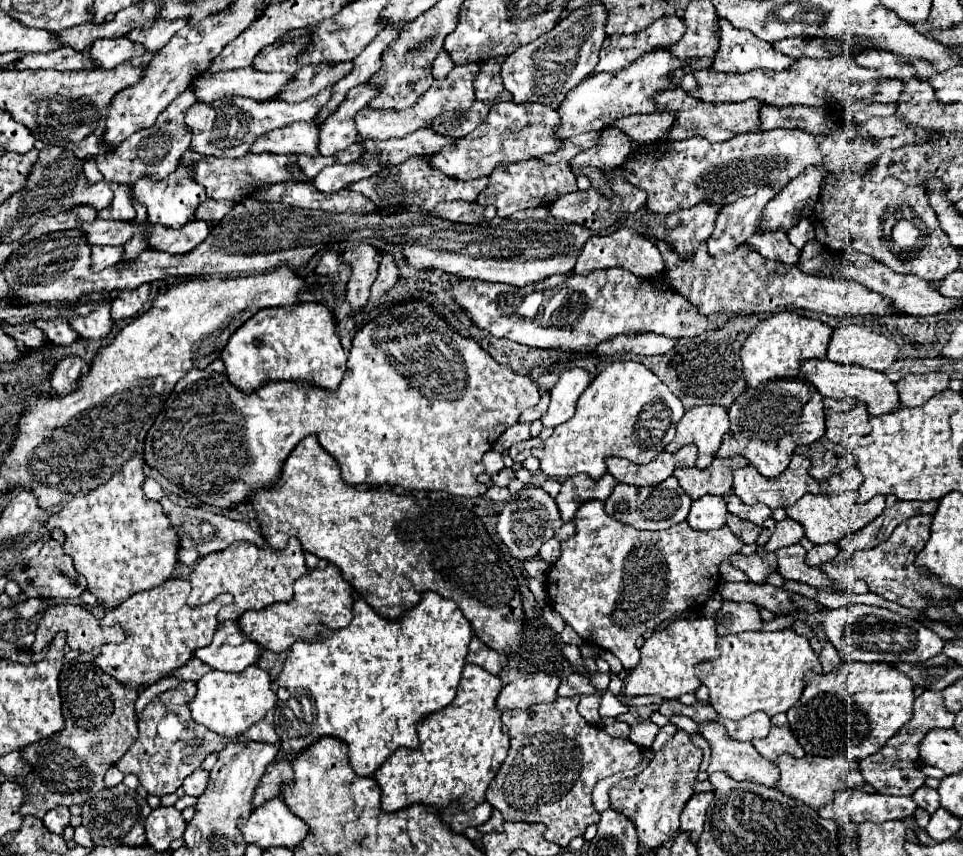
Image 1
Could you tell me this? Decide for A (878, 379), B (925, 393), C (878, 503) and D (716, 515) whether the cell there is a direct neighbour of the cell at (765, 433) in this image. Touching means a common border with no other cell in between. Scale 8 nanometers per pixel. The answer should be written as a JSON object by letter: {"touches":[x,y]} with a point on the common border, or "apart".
{"A":{"touches":[813,385]},"B":"apart","C":"apart","D":"apart"}

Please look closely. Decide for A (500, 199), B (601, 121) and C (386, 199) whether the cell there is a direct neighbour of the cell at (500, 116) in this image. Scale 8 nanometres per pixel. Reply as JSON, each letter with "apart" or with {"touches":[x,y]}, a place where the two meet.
{"A":{"touches":[513,162]},"B":{"touches":[558,125]},"C":{"touches":[453,176]}}

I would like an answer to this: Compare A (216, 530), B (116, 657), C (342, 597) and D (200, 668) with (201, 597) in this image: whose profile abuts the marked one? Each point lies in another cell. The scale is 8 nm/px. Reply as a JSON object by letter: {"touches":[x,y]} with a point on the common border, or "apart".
{"A":{"touches":[235,542]},"B":{"touches":[209,600]},"C":{"touches":[278,601]},"D":"apart"}

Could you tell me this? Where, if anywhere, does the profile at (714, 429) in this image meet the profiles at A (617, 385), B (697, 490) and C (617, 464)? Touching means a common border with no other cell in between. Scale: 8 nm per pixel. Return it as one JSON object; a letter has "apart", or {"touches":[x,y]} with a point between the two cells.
{"A":{"touches":[675,429]},"B":{"touches":[707,466]},"C":{"touches":[683,446]}}

